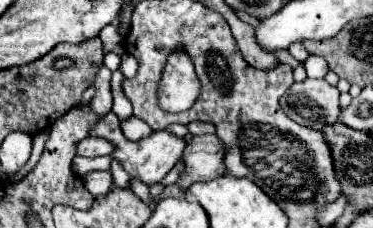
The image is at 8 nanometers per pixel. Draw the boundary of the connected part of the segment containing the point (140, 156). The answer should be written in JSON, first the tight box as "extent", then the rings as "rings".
{"extent":[91,111,185,185],"rings":[[[109,111],[93,129],[91,135],[97,137],[105,137],[107,141],[111,141],[115,145],[113,157],[117,161],[121,161],[123,169],[133,177],[133,179],[141,179],[145,185],[155,185],[159,183],[171,169],[173,165],[183,157],[183,149],[185,149],[185,141],[171,135],[169,131],[153,131],[149,137],[141,139],[141,141],[129,141],[123,137],[121,129],[119,129],[119,121],[117,115],[113,111]]]}

